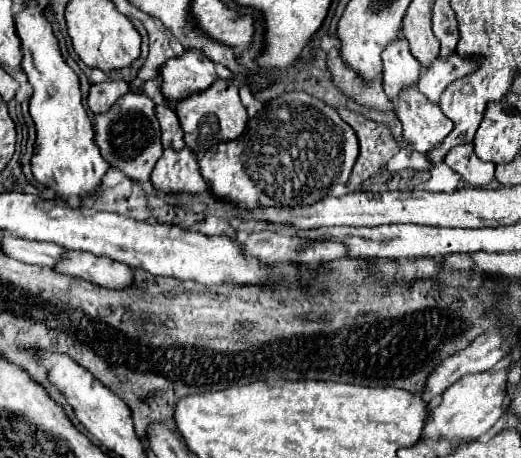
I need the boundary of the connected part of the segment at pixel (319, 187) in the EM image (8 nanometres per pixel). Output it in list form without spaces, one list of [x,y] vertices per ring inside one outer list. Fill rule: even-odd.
[[[292,93],[288,97],[280,97],[280,99],[274,99],[266,105],[266,109],[262,113],[258,113],[256,117],[252,117],[244,129],[244,133],[240,135],[240,139],[236,141],[224,141],[220,145],[214,145],[214,149],[208,149],[208,153],[204,153],[204,157],[200,159],[200,171],[202,171],[202,177],[204,181],[208,183],[210,191],[214,197],[222,199],[222,201],[230,201],[230,203],[236,203],[244,209],[254,209],[254,207],[294,207],[294,205],[312,205],[316,201],[320,201],[322,197],[328,195],[328,191],[338,185],[338,183],[346,183],[350,173],[352,173],[352,167],[356,163],[356,157],[358,157],[358,139],[356,139],[356,133],[354,129],[340,119],[340,115],[336,113],[334,107],[326,105],[324,101],[308,95],[308,93]]]

